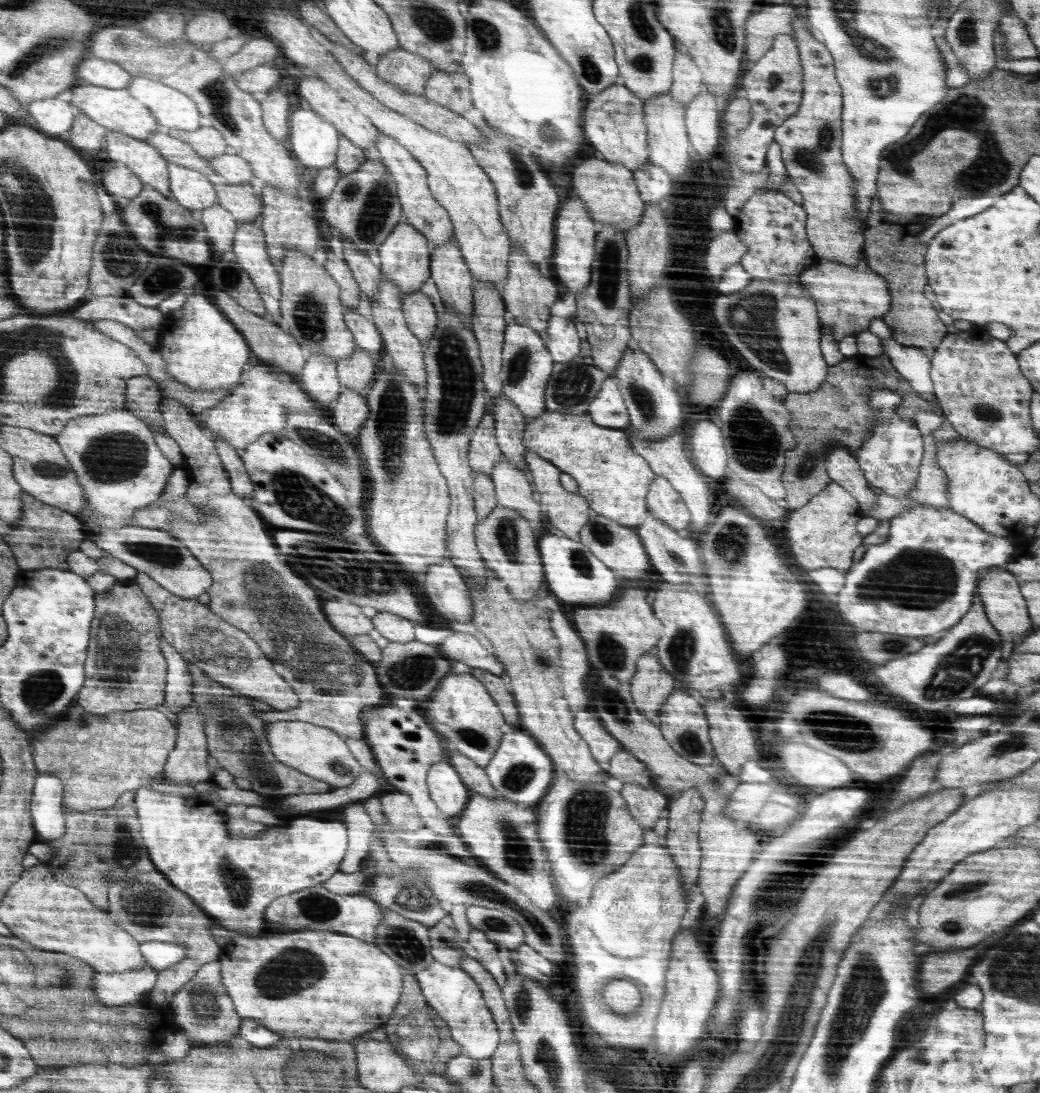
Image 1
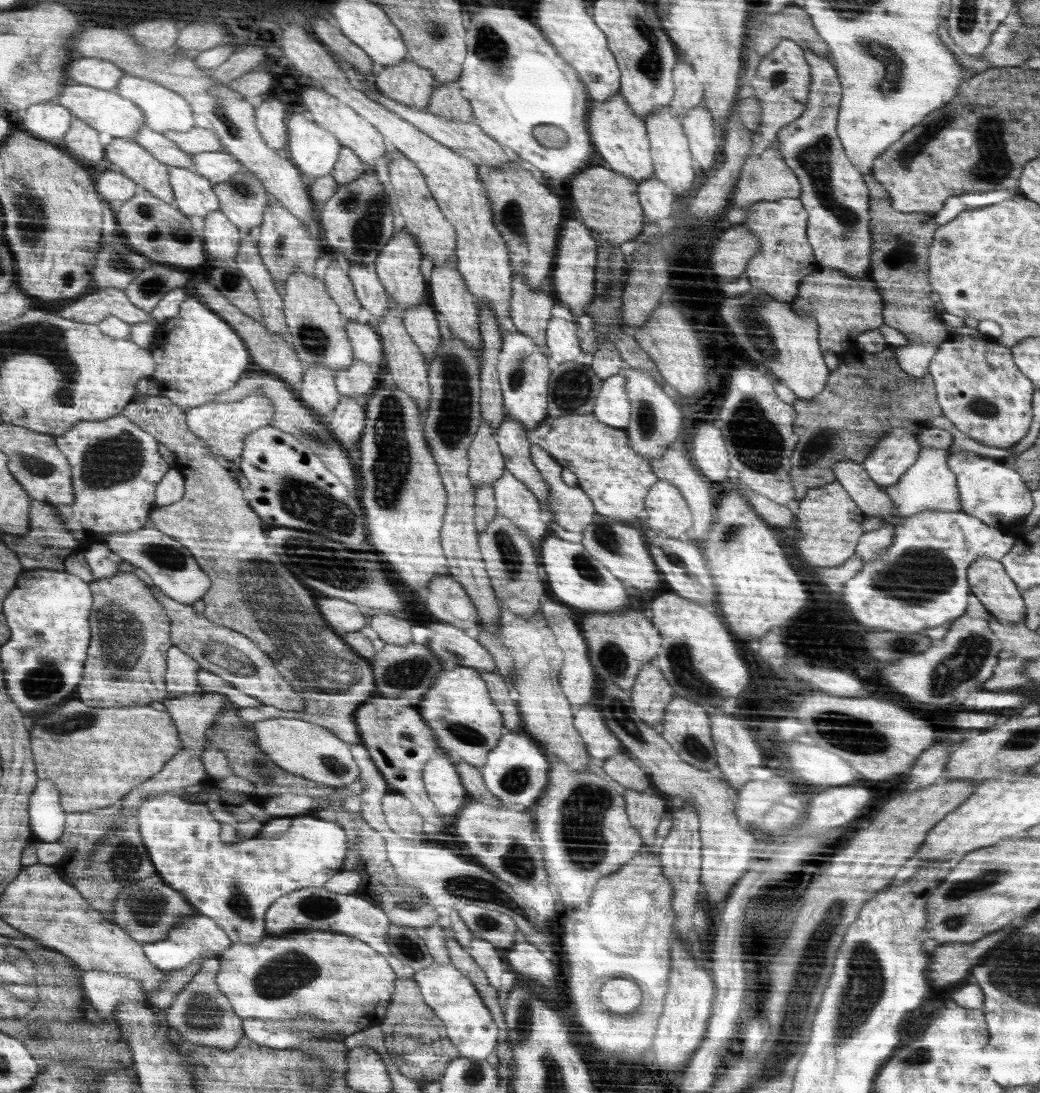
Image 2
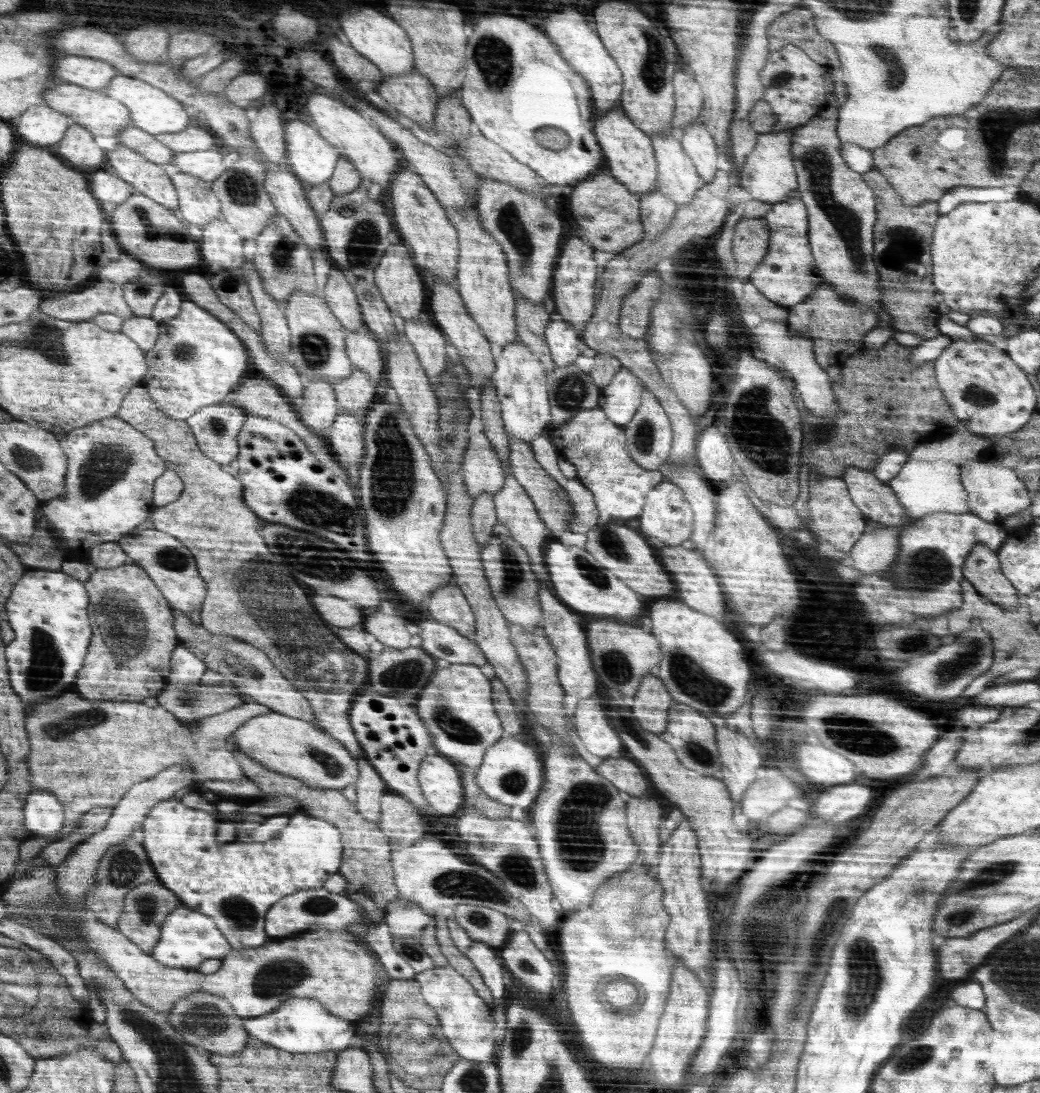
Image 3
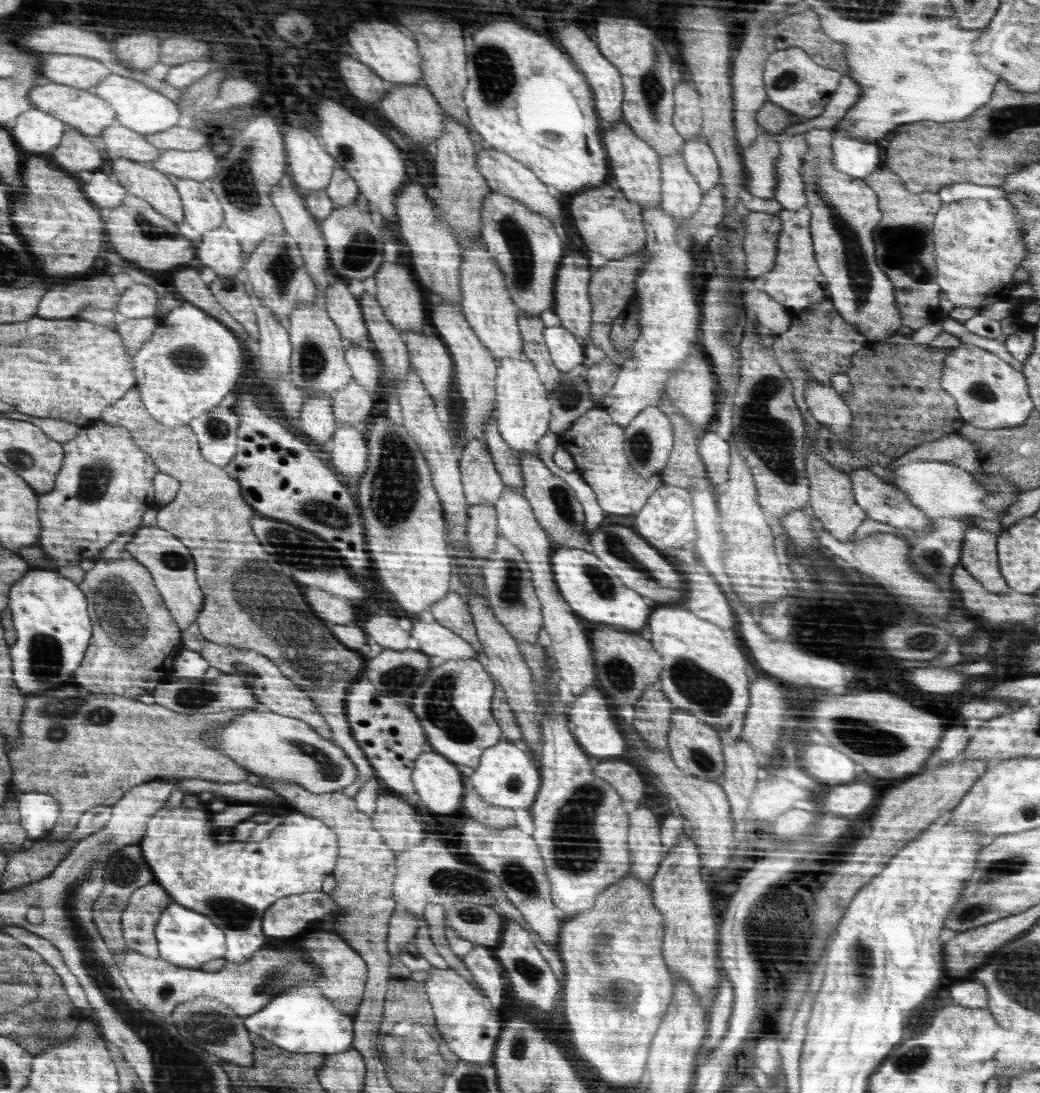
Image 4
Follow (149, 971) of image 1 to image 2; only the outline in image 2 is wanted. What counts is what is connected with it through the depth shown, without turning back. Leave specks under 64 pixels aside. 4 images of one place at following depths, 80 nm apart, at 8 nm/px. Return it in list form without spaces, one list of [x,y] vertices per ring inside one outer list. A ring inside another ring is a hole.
[[[83,971],[82,987],[90,1003],[103,1016],[114,1012],[122,999],[143,1001],[141,984],[133,978],[104,971]]]

